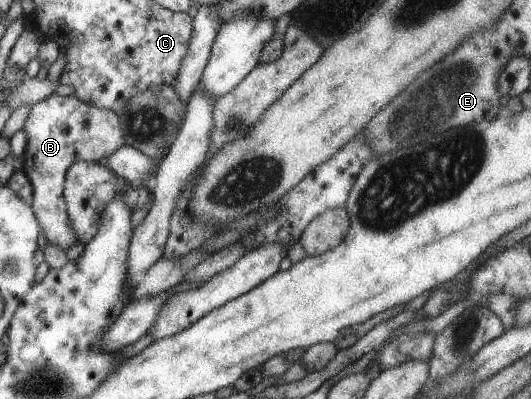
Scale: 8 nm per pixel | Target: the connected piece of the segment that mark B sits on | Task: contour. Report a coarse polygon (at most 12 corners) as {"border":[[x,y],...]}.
{"border":[[52,93],[33,105],[21,172],[46,244],[78,244],[67,168],[124,145],[117,114]]}

